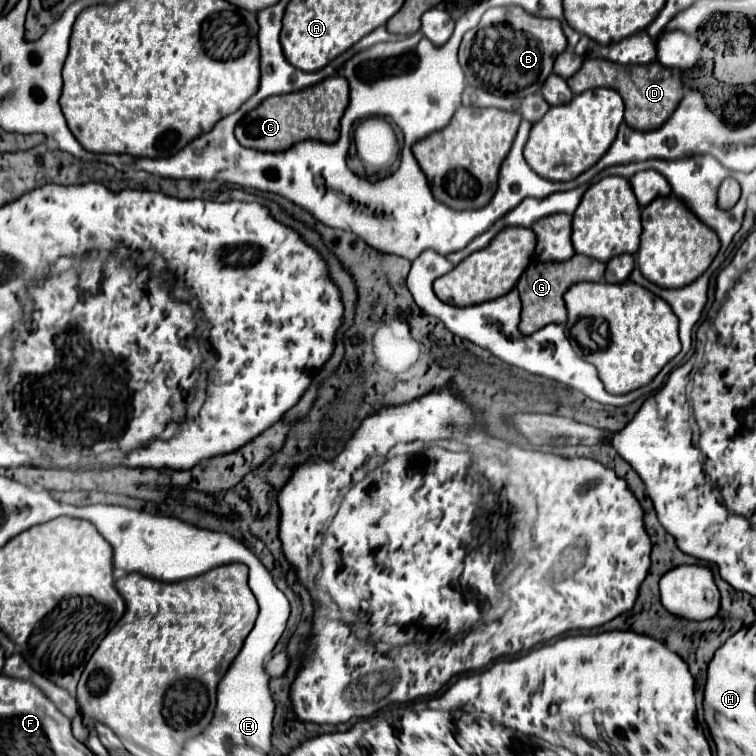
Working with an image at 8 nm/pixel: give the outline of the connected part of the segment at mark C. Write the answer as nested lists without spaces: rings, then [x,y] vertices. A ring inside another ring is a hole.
[[[330,76],[306,90],[266,98],[258,108],[248,112],[238,122],[236,138],[242,146],[254,148],[254,150],[264,150],[264,152],[282,152],[302,140],[336,142],[340,136],[340,118],[342,118],[346,106],[348,106],[346,78]]]

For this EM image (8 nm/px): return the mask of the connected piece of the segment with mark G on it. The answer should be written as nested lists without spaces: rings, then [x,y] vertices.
[[[572,256],[566,262],[544,262],[544,264],[532,264],[526,268],[526,272],[518,280],[518,292],[522,298],[522,320],[520,320],[520,332],[522,334],[534,334],[536,330],[544,328],[546,324],[564,324],[566,318],[566,306],[562,304],[564,292],[576,284],[576,282],[600,282],[604,278],[606,264],[588,256]]]

